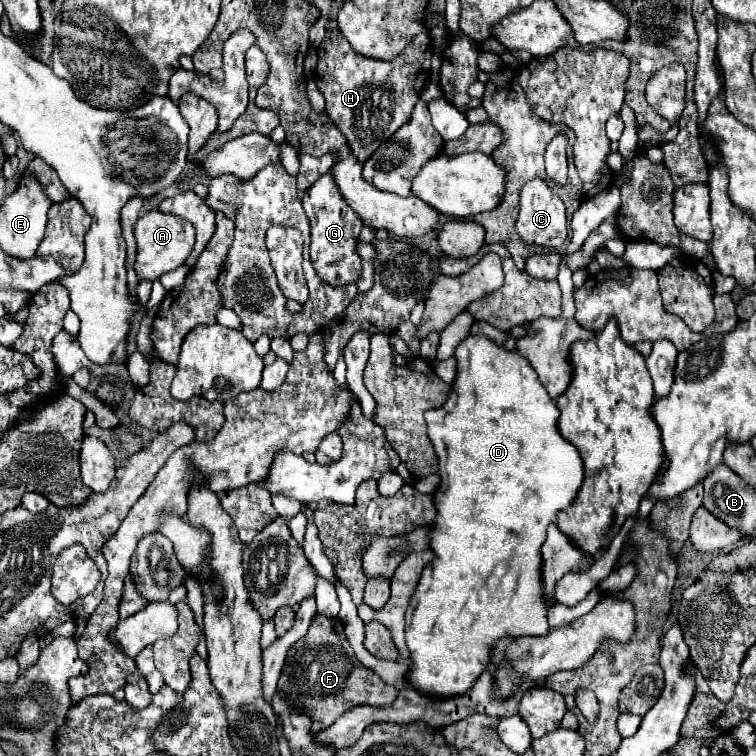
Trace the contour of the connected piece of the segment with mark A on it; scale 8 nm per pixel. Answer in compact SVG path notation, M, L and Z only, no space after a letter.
M153 209L147 211L143 217L139 217L135 225L135 239L137 239L135 271L139 279L157 281L163 273L169 273L187 261L195 245L195 227L183 217Z

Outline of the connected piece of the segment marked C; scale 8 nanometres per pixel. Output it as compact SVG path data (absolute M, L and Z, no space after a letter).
M533 179L521 191L521 211L515 221L515 231L519 239L527 245L547 245L559 247L567 239L567 219L565 219L565 203L547 187L545 181Z

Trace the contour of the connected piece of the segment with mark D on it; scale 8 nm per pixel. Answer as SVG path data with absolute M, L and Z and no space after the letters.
M469 335L463 343L459 343L455 351L457 359L457 379L453 383L453 393L447 399L447 403L441 409L431 409L425 413L427 419L427 433L431 437L431 443L435 445L435 453L439 457L439 475L441 485L435 493L437 503L437 519L435 519L435 537L431 537L431 549L439 557L439 561L433 561L423 571L423 577L419 579L419 585L415 589L415 595L409 601L407 609L407 647L411 651L413 667L409 671L409 683L433 697L447 697L447 695L463 695L473 681L479 677L483 669L489 667L489 655L491 645L495 645L503 635L547 635L550 627L547 620L547 609L543 609L543 593L539 593L539 545L543 545L547 535L547 525L555 521L555 513L559 509L567 509L567 505L573 501L577 489L583 483L583 461L577 453L577 449L559 437L557 431L557 419L559 409L555 401L547 395L545 387L537 379L537 373L529 367L529 361L525 361L517 351L507 351L493 341L489 341L483 335Z

